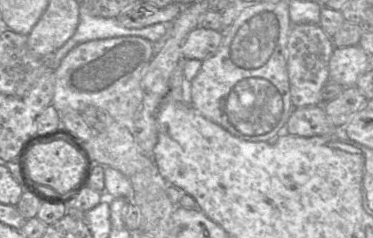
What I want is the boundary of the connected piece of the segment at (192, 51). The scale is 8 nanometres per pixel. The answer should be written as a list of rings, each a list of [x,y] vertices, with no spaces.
[[[196,27],[187,36],[182,47],[182,56],[184,59],[203,61],[217,52],[222,40],[220,31]]]

